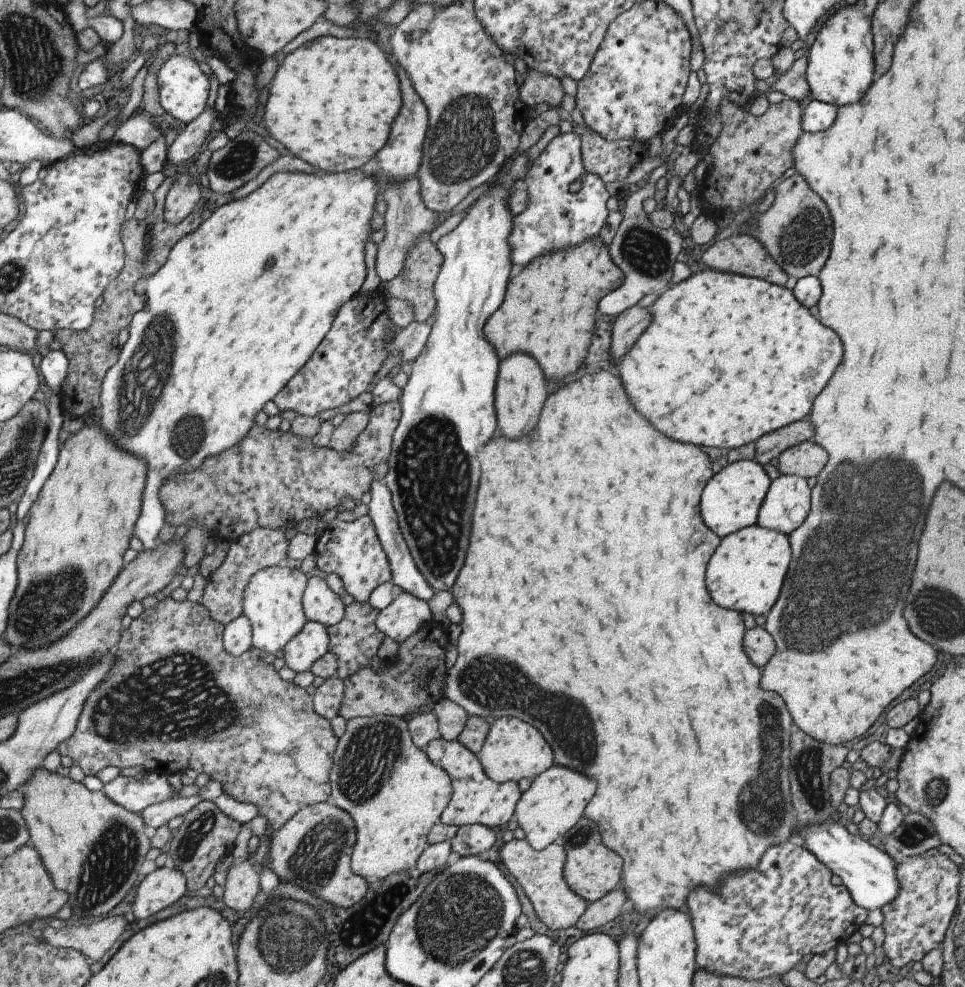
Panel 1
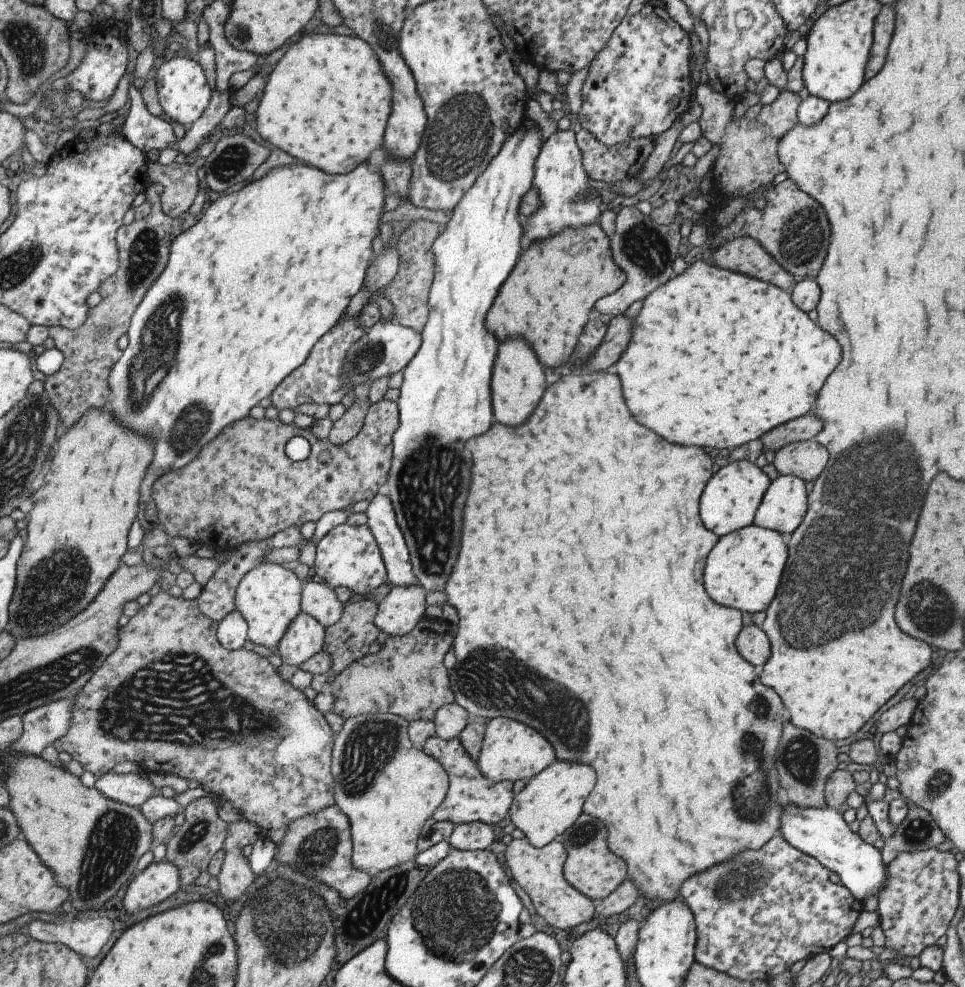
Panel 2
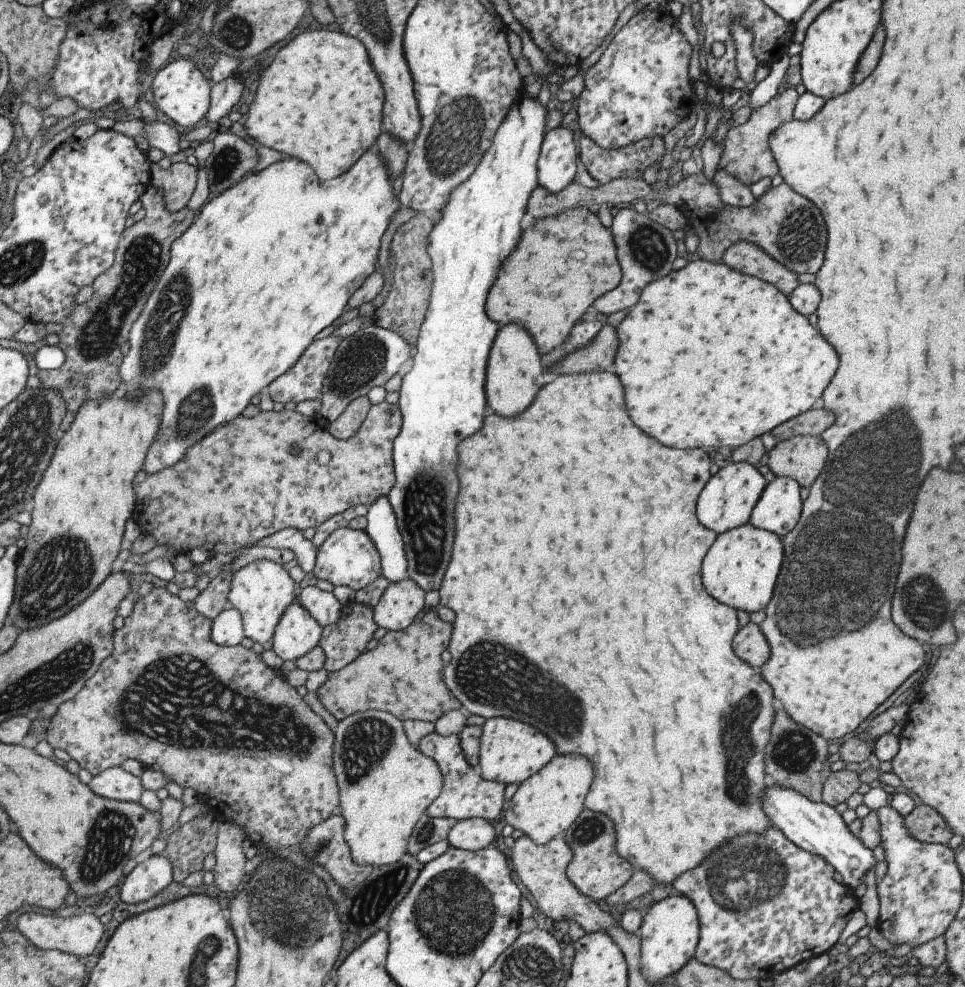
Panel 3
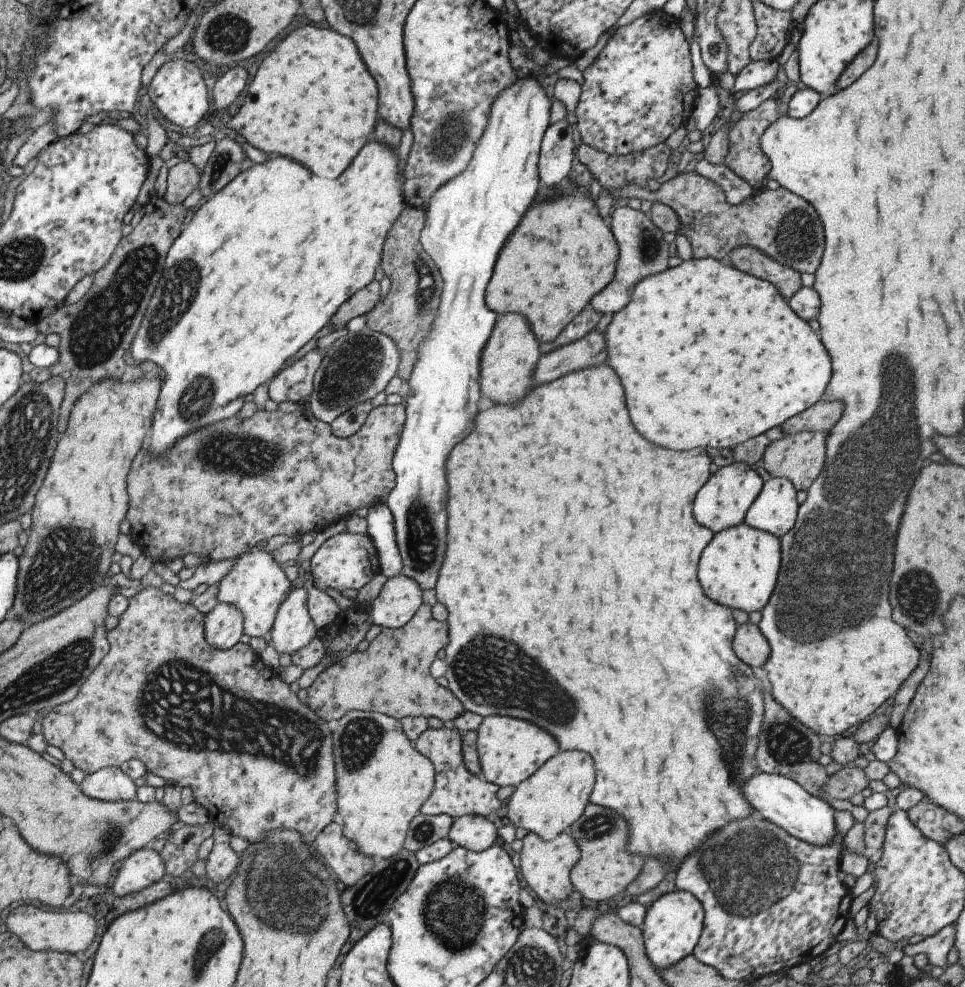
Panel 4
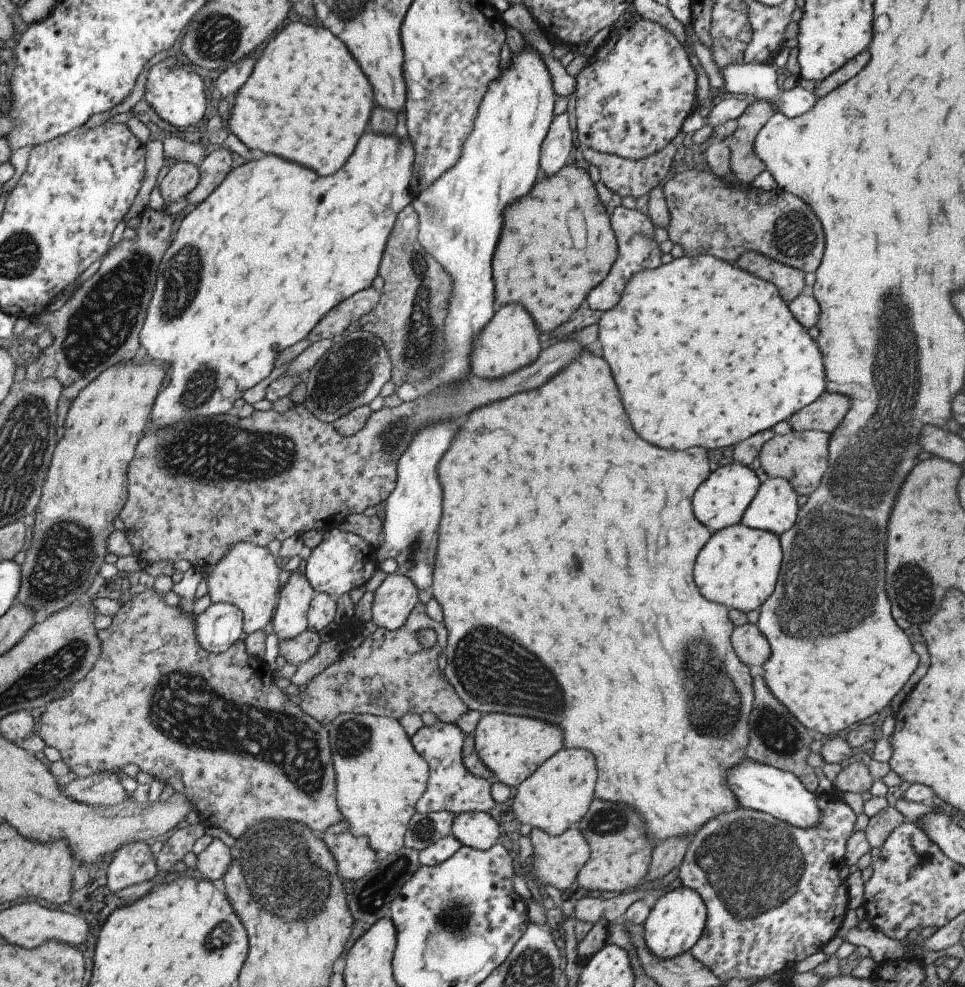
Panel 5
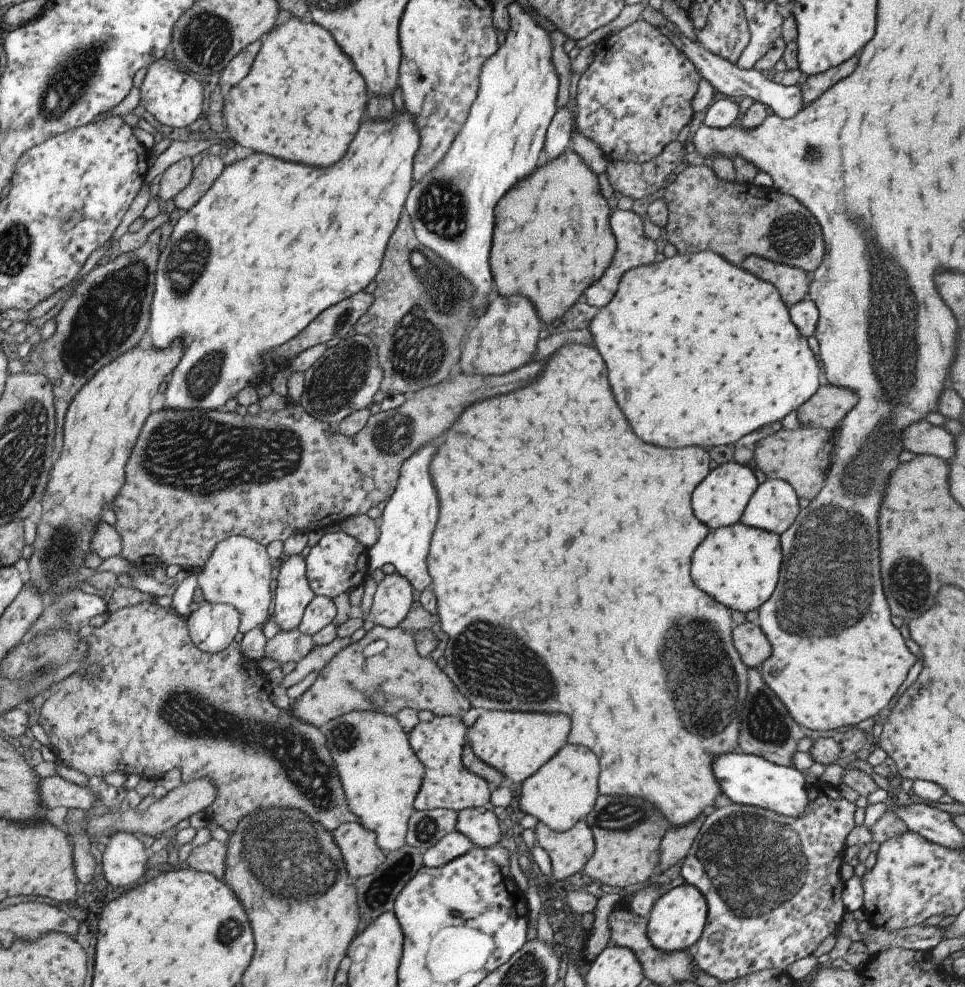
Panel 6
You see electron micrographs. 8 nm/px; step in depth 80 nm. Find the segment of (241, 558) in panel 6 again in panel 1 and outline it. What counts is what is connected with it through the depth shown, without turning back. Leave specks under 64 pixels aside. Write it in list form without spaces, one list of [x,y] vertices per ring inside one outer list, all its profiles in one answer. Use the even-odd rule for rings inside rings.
[[[275,565],[254,572],[248,580],[241,597],[241,612],[250,624],[251,649],[261,655],[267,652],[275,654],[294,637],[305,620],[302,611],[302,592],[307,578],[299,569]]]

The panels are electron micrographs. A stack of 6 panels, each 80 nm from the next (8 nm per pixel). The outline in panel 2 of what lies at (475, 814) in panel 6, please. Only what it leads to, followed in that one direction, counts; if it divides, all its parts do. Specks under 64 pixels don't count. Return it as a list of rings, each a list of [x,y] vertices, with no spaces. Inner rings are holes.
[[[470,822],[454,825],[448,843],[460,851],[485,851],[494,840],[491,825],[480,822]]]

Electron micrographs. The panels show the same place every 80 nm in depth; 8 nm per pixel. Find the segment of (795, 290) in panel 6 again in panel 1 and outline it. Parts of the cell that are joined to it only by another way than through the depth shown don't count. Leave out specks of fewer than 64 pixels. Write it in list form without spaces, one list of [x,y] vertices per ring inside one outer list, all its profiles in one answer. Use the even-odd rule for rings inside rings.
[[[731,235],[700,253],[701,261],[719,273],[735,273],[783,287],[789,277],[751,235]]]

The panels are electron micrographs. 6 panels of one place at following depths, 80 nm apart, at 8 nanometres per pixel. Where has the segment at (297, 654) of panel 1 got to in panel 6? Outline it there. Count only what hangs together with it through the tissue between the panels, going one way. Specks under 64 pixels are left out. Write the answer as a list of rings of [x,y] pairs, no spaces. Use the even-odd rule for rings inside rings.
[[[292,554],[279,561],[273,590],[273,613],[279,631],[297,628],[305,607],[315,596],[305,578],[304,555]]]

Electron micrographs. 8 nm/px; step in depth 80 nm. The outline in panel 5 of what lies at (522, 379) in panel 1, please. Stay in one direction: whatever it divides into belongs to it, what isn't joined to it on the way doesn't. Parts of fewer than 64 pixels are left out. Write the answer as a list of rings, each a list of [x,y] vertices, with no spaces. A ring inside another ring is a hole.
[[[507,304],[494,310],[486,326],[478,332],[478,339],[470,348],[470,374],[477,378],[501,378],[513,370],[530,365],[541,350],[537,338],[537,329],[531,316],[521,304]]]

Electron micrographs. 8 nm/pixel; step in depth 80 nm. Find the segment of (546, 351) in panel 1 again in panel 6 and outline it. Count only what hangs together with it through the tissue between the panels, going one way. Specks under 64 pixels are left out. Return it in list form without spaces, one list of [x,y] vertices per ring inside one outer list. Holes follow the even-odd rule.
[[[567,148],[553,160],[541,161],[541,166],[535,168],[531,176],[519,180],[515,188],[509,188],[503,200],[499,200],[499,204],[495,206],[489,264],[497,284],[497,292],[501,296],[509,292],[527,296],[531,304],[535,304],[535,312],[543,323],[561,316],[577,300],[585,286],[595,282],[611,262],[615,240],[609,230],[609,211],[609,202],[599,194],[595,173],[571,148]]]

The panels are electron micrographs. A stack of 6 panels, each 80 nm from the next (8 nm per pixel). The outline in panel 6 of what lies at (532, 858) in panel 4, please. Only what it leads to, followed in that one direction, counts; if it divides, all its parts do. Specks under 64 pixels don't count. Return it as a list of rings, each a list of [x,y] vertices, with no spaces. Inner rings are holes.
[[[585,819],[561,832],[552,831],[545,823],[536,821],[534,838],[548,854],[551,876],[557,881],[581,870],[594,851],[594,838]]]

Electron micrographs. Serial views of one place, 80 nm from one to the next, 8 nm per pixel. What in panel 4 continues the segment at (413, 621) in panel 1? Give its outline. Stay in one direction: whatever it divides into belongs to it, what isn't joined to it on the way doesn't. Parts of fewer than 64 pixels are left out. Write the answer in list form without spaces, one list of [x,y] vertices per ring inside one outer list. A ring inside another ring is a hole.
[[[408,576],[389,577],[369,607],[371,624],[382,629],[403,626],[415,614],[421,602],[419,585]]]

